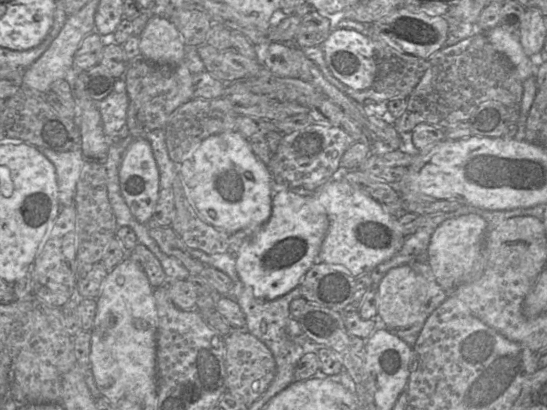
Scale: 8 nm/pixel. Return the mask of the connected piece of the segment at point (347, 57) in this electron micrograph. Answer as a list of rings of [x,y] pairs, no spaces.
[[[336,28],[321,45],[332,75],[356,91],[373,87],[377,63],[370,38],[351,29]]]

